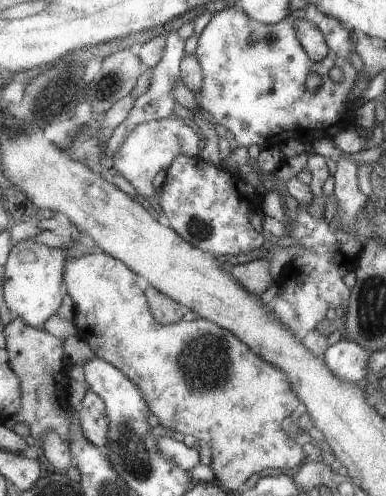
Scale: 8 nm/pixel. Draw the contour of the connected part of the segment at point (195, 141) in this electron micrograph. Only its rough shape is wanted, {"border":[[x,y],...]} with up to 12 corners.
{"border":[[175,113],[133,128],[109,165],[145,199],[204,140]]}

